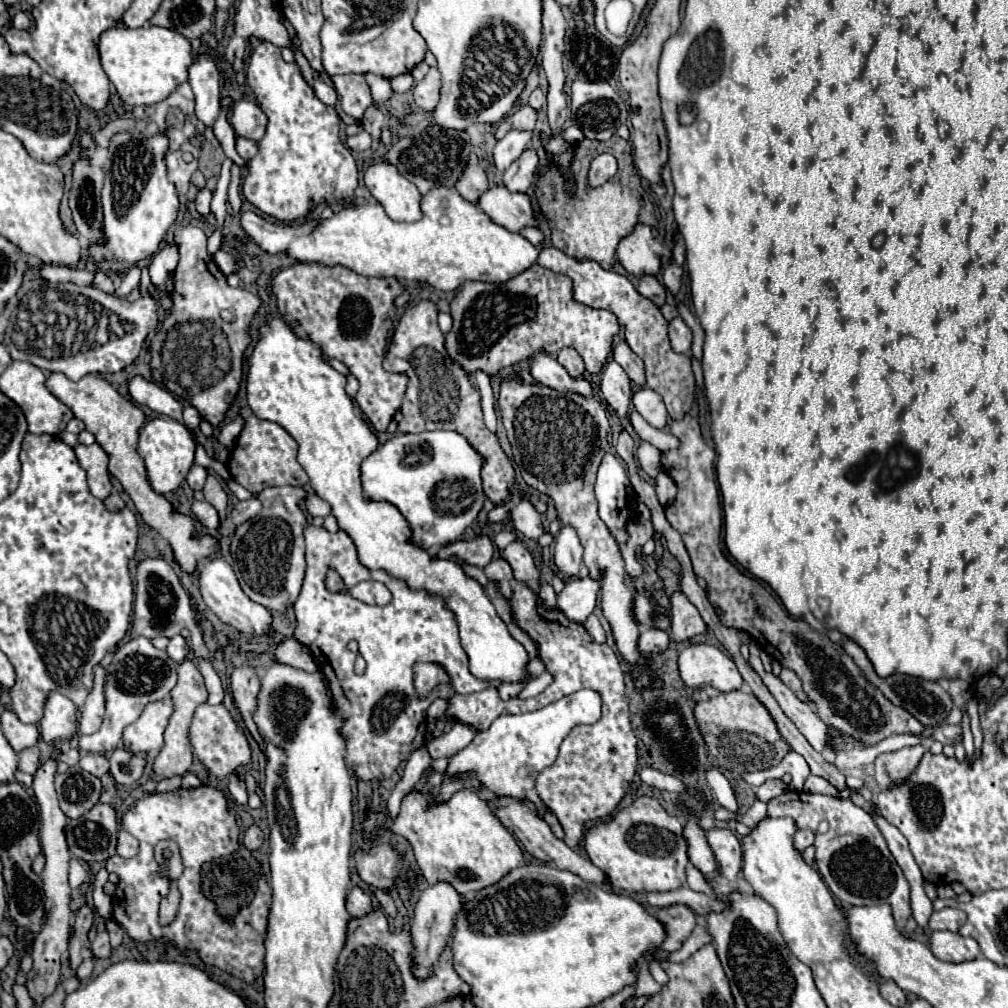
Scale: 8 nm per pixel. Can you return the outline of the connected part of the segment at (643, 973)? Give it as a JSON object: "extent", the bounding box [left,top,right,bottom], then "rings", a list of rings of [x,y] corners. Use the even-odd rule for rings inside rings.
{"extent":[635,957,661,996],"rings":[[[645,957],[638,960],[639,978],[637,978],[637,984],[635,984],[635,996],[641,996],[641,994],[659,994],[661,992],[661,986],[653,980],[651,972],[649,972],[649,962]]]}

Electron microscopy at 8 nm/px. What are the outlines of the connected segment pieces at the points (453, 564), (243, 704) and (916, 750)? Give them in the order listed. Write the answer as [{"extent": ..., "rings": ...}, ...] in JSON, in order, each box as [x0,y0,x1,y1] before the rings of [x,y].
[{"extent":[247,314,529,682],"rings":[[[275,314],[269,318],[265,326],[259,328],[261,338],[251,354],[251,368],[247,376],[247,400],[253,414],[261,420],[271,420],[283,426],[299,444],[297,460],[303,466],[303,470],[309,476],[311,488],[317,492],[319,498],[329,502],[333,516],[337,518],[337,524],[341,530],[349,534],[353,544],[357,546],[359,562],[365,568],[379,570],[383,568],[393,578],[399,578],[405,582],[411,590],[425,590],[431,596],[443,598],[447,610],[455,614],[457,626],[459,626],[459,638],[461,646],[469,658],[469,670],[479,680],[499,680],[499,682],[529,682],[529,670],[527,662],[529,656],[525,648],[507,632],[507,624],[497,616],[489,596],[485,594],[485,588],[465,574],[463,566],[457,560],[443,560],[435,554],[429,554],[421,546],[417,546],[411,538],[409,522],[403,518],[403,514],[391,504],[391,502],[377,502],[367,500],[363,496],[361,486],[361,462],[369,454],[373,454],[379,448],[379,438],[369,428],[369,424],[355,414],[353,400],[345,392],[345,376],[335,372],[331,366],[325,364],[321,350],[311,340],[301,340],[293,334],[293,330],[285,324],[281,314]]]},{"extent":[231,666,265,752],"rings":[[[239,666],[231,674],[231,694],[237,710],[241,712],[243,724],[253,736],[253,740],[259,744],[261,752],[265,752],[265,740],[259,734],[257,724],[253,722],[253,716],[257,712],[257,694],[259,694],[259,678],[253,668]]]},{"extent":[875,744,927,788],"rings":[[[923,744],[901,748],[895,752],[879,754],[875,758],[875,780],[881,788],[889,788],[895,782],[907,780],[907,776],[913,772],[913,768],[919,764],[921,756],[927,752]]]}]

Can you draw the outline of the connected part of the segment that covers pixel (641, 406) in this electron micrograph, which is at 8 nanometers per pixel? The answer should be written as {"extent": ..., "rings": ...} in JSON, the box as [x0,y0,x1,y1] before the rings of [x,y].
{"extent":[633,388,667,428],"rings":[[[641,388],[633,396],[633,404],[637,412],[655,428],[665,428],[667,426],[667,408],[663,406],[663,398],[655,394],[651,388]]]}

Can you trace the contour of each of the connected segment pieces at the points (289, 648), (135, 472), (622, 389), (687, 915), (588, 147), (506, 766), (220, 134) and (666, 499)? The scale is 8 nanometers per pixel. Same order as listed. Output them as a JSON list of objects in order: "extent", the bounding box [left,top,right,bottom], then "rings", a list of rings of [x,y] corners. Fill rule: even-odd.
[{"extent":[271,638,317,674],"rings":[[[283,638],[281,642],[271,644],[271,652],[275,654],[275,658],[287,666],[295,666],[299,670],[307,670],[309,674],[313,674],[317,670],[317,664],[311,656],[311,652],[307,650],[307,646],[303,646],[299,640],[295,638]]]},{"extent":[47,374,219,574],"rings":[[[51,374],[47,378],[47,388],[51,394],[55,394],[65,406],[69,406],[75,414],[75,418],[83,420],[87,430],[97,438],[97,444],[109,454],[109,472],[115,476],[123,490],[133,498],[141,518],[147,526],[151,526],[161,538],[165,538],[171,544],[173,560],[179,564],[179,568],[187,574],[193,574],[197,564],[211,554],[219,552],[219,542],[211,534],[199,534],[193,536],[195,530],[195,518],[187,514],[179,514],[173,504],[163,496],[151,490],[151,484],[147,482],[147,470],[143,464],[143,458],[137,454],[137,434],[141,426],[145,424],[143,410],[133,404],[131,400],[123,398],[109,382],[105,382],[101,376],[85,376],[79,382],[69,380],[65,374]]]},{"extent":[599,360,631,418],"rings":[[[611,360],[603,368],[603,378],[599,388],[611,410],[617,414],[617,418],[625,418],[631,404],[631,380],[615,360]]]},{"extent":[655,904,695,952],"rings":[[[675,904],[675,906],[659,910],[655,916],[665,924],[665,930],[667,930],[667,938],[661,944],[665,952],[679,950],[681,944],[691,936],[695,928],[695,914],[693,910],[687,910],[687,906]]]},{"extent":[537,134,647,270],"rings":[[[617,134],[609,138],[607,142],[595,142],[585,138],[583,142],[575,144],[571,170],[575,172],[575,182],[577,182],[577,194],[573,198],[567,196],[563,188],[559,188],[559,172],[551,170],[551,166],[545,170],[545,174],[537,182],[539,206],[549,220],[553,246],[573,258],[579,258],[579,260],[591,258],[599,262],[601,268],[611,270],[616,262],[619,240],[623,240],[627,234],[633,232],[633,228],[641,222],[641,208],[647,206],[647,202],[633,202],[633,158],[629,154],[629,142],[619,138]],[[603,152],[615,154],[619,162],[619,170],[615,178],[607,180],[603,186],[589,188],[587,186],[589,164],[595,156]]]},{"extent":[435,690,601,818],"rings":[[[579,690],[575,694],[569,694],[557,702],[547,704],[541,710],[519,714],[519,716],[499,716],[489,730],[483,730],[475,736],[475,740],[457,752],[447,766],[449,778],[445,778],[435,794],[435,800],[447,800],[453,792],[461,790],[467,786],[467,780],[463,778],[451,778],[455,772],[467,772],[475,770],[481,786],[493,794],[503,794],[503,796],[515,796],[515,798],[527,798],[531,800],[539,816],[543,818],[545,806],[535,790],[535,778],[551,766],[559,754],[559,746],[563,738],[579,724],[595,724],[601,718],[601,698],[595,690]]]},{"extent":[213,98,245,166],"rings":[[[223,98],[223,110],[219,114],[215,125],[213,126],[213,133],[217,137],[222,146],[222,149],[230,160],[235,164],[242,166],[245,162],[243,158],[236,151],[236,136],[234,130],[227,121],[227,108],[229,108],[231,100]]]},{"extent":[655,472,677,506],"rings":[[[659,472],[659,476],[655,478],[655,482],[657,482],[655,490],[657,490],[661,506],[669,506],[675,500],[675,494],[677,494],[677,486],[675,486],[673,478],[667,472]]]}]

